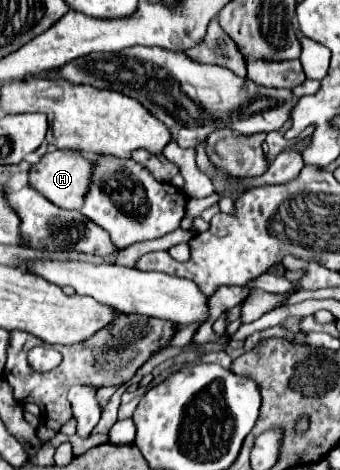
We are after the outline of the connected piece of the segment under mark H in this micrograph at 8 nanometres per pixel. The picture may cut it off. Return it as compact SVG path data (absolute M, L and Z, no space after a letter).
M55 150L55 152L47 152L35 166L31 166L29 186L35 188L39 194L43 194L47 200L51 200L59 208L79 210L91 182L91 172L93 172L93 162L81 156L79 152Z

